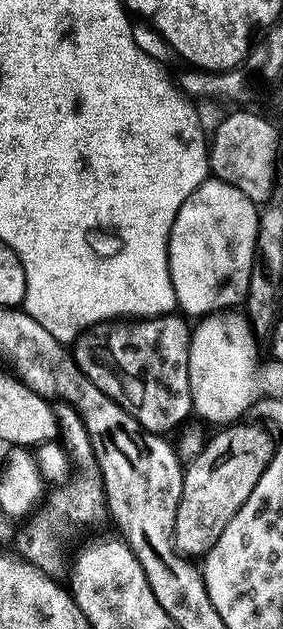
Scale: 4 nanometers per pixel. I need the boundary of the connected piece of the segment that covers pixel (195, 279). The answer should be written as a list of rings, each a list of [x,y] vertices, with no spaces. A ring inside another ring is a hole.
[[[220,177],[204,179],[195,202],[185,212],[181,212],[181,220],[177,220],[167,241],[167,278],[175,290],[178,305],[183,305],[182,309],[188,315],[205,316],[216,311],[213,309],[221,302],[223,282],[235,272],[241,272],[252,264],[260,232],[254,211],[244,198],[238,198]]]

